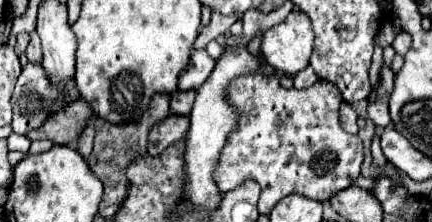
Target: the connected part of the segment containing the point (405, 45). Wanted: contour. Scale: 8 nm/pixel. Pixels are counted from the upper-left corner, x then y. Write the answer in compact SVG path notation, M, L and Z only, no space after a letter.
M399 32L391 46L395 48L395 52L397 52L399 56L405 56L407 50L409 50L409 46L411 46L411 34L407 34L407 32Z

